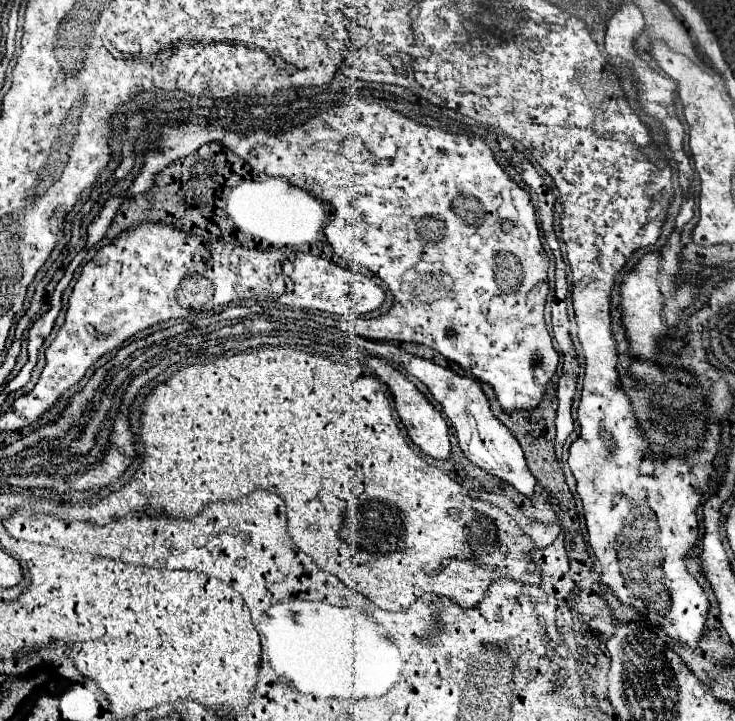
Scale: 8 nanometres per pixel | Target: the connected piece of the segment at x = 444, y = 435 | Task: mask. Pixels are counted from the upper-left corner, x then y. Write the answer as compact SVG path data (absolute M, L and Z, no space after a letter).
M367 358L365 362L367 362L367 366L371 366L371 368L377 372L377 376L389 386L389 390L391 390L391 394L393 394L393 398L395 398L395 410L397 410L399 418L403 420L403 424L405 424L405 428L407 428L407 432L409 432L413 444L419 446L419 450L421 450L423 454L427 454L427 456L433 456L433 458L437 458L437 460L449 460L449 458L451 458L449 428L447 428L443 416L439 414L439 410L417 390L415 384L411 384L411 382L409 382L401 372L397 372L393 366L381 362L379 358Z

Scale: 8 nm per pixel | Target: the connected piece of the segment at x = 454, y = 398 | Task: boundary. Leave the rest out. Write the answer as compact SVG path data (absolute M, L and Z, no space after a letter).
M433 364L433 398L443 406L443 412L451 420L453 428L457 430L459 446L463 454L479 468L485 472L493 474L495 478L511 484L517 492L521 492L527 498L535 496L535 486L537 480L527 468L523 450L519 442L513 438L513 434L493 416L489 402L481 390L481 386L469 378L469 376L459 376L449 368L441 368Z

